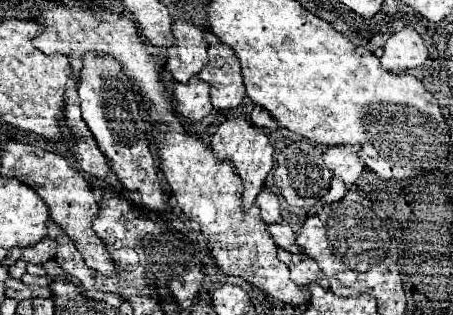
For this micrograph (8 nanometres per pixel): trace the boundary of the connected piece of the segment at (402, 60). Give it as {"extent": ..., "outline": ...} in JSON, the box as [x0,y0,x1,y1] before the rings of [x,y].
{"extent":[380,26,428,72],"outline":[[[406,26],[388,38],[380,62],[388,72],[404,72],[412,68],[422,68],[426,58],[428,52],[422,42],[422,36],[412,26]]]}

